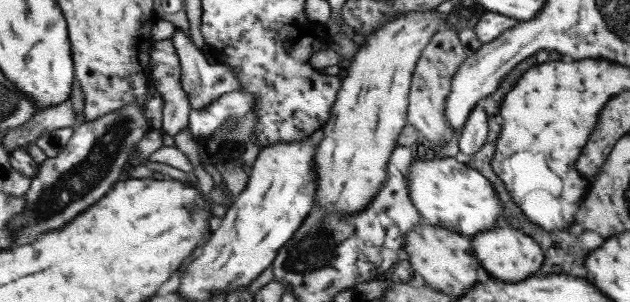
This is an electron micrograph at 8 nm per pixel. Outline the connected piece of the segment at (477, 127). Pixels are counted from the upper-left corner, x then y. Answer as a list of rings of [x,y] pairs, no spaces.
[[[476,104],[472,109],[466,124],[463,125],[458,137],[458,148],[467,156],[472,156],[486,141],[487,115],[484,112],[484,104]]]

